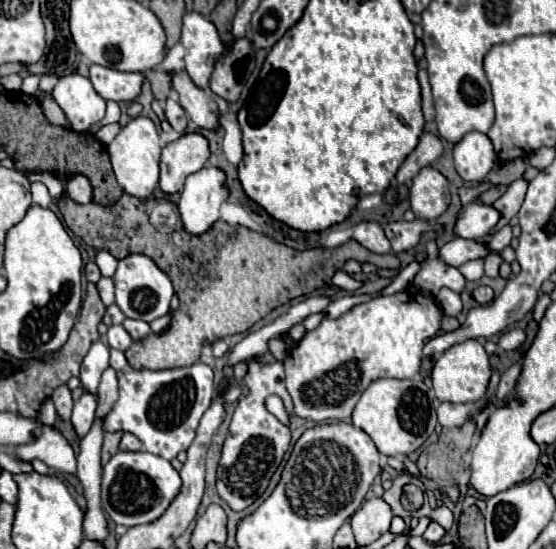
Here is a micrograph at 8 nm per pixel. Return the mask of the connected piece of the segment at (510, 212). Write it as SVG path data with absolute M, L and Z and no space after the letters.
M520 177L520 179L516 179L516 181L508 187L508 191L494 203L494 207L502 213L502 217L498 225L492 229L491 234L494 234L503 226L507 225L514 215L518 215L520 205L524 203L524 193L526 193L526 191L528 191L528 181L526 181L524 177Z

